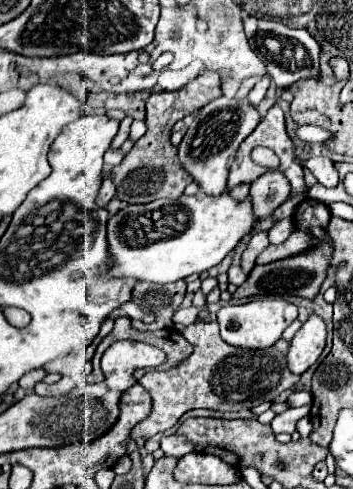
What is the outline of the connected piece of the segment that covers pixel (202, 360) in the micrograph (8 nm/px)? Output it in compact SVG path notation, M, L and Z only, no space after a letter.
M197 321L183 329L185 339L193 345L193 355L173 367L171 371L151 371L139 379L151 397L153 411L147 421L141 421L131 439L153 437L157 433L169 433L181 415L191 409L213 409L213 411L241 411L253 409L259 403L273 401L279 393L293 387L299 381L299 375L293 375L287 367L285 353L279 353L275 347L269 349L239 349L225 343L219 335L217 321Z

